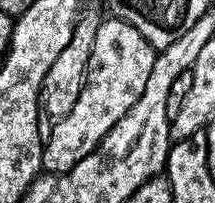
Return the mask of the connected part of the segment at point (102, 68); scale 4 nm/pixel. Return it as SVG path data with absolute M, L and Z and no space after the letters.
M107 16L100 21L97 37L93 39L93 52L89 52L89 64L85 72L85 84L81 88L81 96L77 96L77 104L69 108L69 116L54 123L51 133L46 135L43 144L43 170L48 174L64 174L73 168L89 152L93 152L105 140L109 128L121 120L137 104L141 91L149 81L149 72L153 68L156 56L154 50L125 20Z

